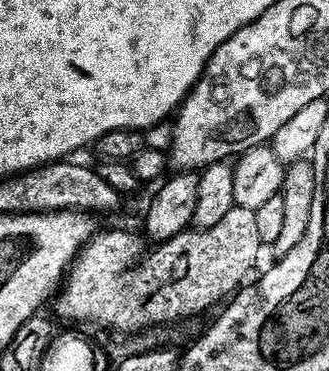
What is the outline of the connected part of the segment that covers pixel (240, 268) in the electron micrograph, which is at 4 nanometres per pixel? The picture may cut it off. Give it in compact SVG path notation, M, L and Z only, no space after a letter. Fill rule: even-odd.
M238 206L231 207L224 217L211 227L191 227L173 237L156 242L152 246L155 248L140 263L139 254L142 253L143 247L133 232L107 231L101 235L92 238L83 248L77 261L71 264L69 278L58 292L54 303L56 302L56 309L65 318L75 323L94 322L103 327L116 327L120 333L159 329L162 323L175 323L178 319L197 315L219 301L221 303L234 294L246 280L245 275L252 269L259 251L263 249L258 236L255 211Z

